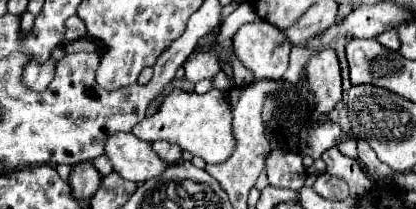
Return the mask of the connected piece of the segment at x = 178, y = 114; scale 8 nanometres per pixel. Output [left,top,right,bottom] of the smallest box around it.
[133,90,235,164]

